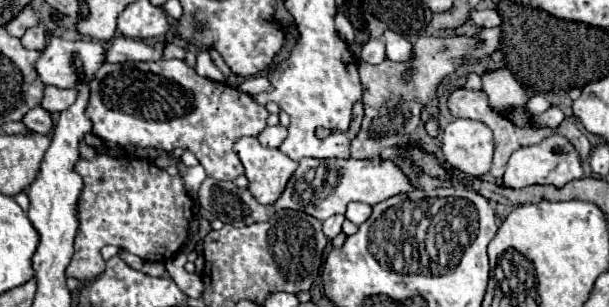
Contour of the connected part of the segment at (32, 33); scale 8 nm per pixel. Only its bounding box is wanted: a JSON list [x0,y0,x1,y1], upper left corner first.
[22,27,46,49]

